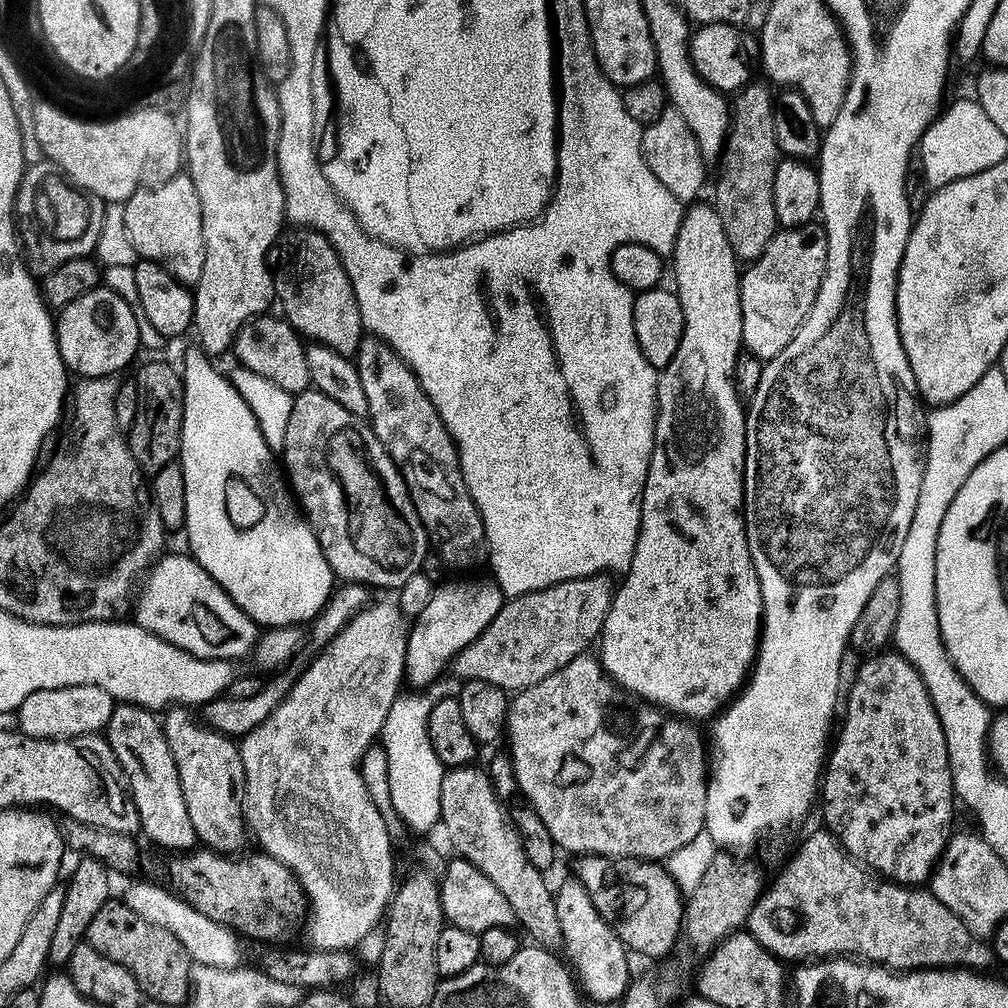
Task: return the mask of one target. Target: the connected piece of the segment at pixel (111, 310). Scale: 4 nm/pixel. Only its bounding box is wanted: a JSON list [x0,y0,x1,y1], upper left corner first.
[55,286,140,377]

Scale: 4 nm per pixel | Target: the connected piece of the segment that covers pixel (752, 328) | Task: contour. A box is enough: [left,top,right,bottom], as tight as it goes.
[740,227,828,362]

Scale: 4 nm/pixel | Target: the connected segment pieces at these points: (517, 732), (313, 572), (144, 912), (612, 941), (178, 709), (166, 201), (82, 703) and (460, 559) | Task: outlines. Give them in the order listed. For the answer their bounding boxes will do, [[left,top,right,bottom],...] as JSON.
[[506,654,710,862],[178,354,334,629],[124,882,241,968],[555,878,630,1004],[163,706,246,854],[125,174,204,286],[18,684,114,740],[354,334,490,572]]

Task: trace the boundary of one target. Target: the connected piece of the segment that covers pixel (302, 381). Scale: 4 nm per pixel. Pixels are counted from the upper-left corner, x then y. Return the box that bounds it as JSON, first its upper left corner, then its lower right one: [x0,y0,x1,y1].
[234,314,312,397]

